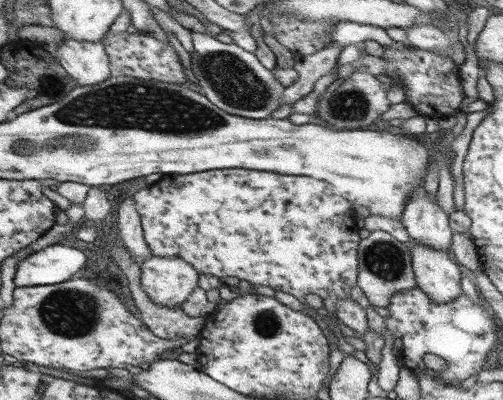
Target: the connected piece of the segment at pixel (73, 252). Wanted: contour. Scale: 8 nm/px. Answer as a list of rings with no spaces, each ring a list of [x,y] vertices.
[[[60,241],[26,258],[19,265],[16,283],[19,287],[61,284],[79,274],[87,266],[87,260],[83,250]]]

